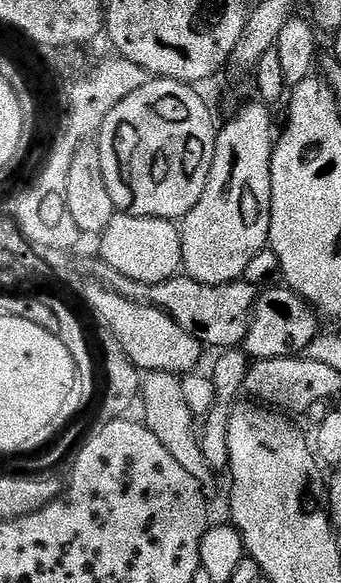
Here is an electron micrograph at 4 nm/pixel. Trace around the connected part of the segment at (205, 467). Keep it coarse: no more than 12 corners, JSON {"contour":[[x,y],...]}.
{"contour":[[147,372],[144,424],[203,488],[216,473],[192,412],[217,405],[213,378]]}

